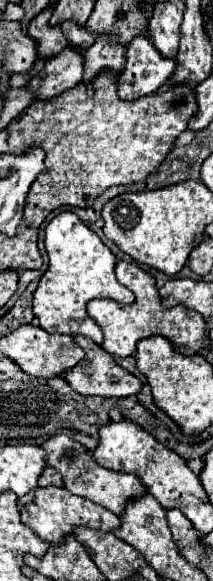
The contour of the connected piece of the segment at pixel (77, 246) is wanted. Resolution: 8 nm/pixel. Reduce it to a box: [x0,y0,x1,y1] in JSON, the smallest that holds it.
[33,212,135,344]

